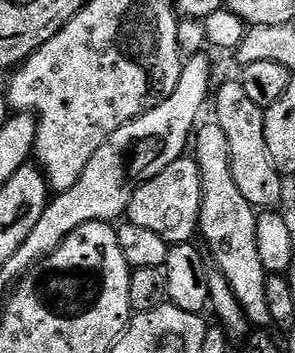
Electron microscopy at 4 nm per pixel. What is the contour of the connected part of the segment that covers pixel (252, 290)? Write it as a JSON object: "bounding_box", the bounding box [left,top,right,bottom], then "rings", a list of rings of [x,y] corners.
{"bounding_box":[195,122,270,326],"rings":[[[216,122],[204,124],[195,132],[195,159],[203,182],[199,236],[200,239],[205,239],[204,247],[216,271],[221,272],[223,278],[227,278],[231,290],[235,290],[235,298],[239,298],[239,306],[243,306],[245,319],[250,325],[265,326],[270,323],[270,318],[265,281],[267,273],[259,258],[257,241],[258,213],[249,205],[247,198],[243,198],[239,186],[235,186],[235,177],[231,174],[231,146],[227,142],[223,126]]]}

